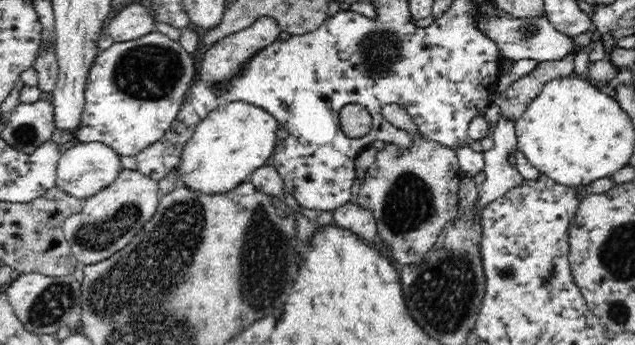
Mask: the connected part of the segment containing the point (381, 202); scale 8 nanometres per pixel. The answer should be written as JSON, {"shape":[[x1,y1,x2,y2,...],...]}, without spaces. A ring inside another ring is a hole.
{"shape":[[415,130,411,134,409,148,399,148,392,142,383,142,383,148,376,150,375,162,367,168,357,203,375,215,377,239,382,246,391,248,389,257,401,265,419,263,443,234,445,226,457,220,461,201,459,188,463,177,454,149,429,140]]}

